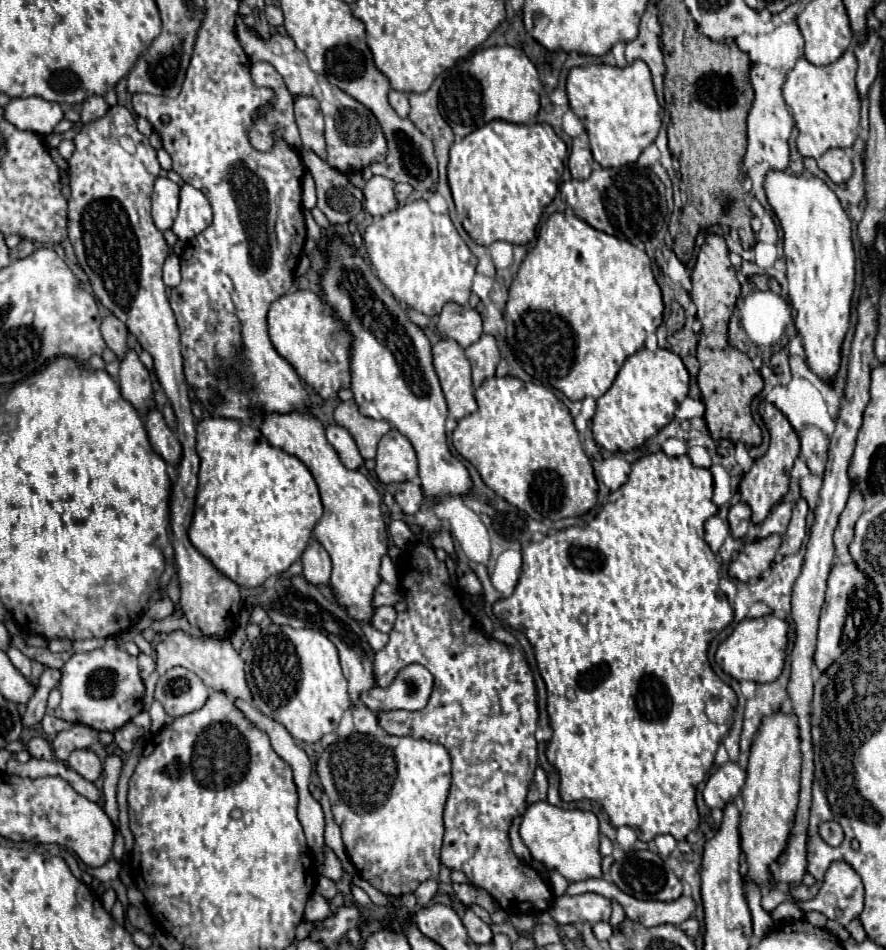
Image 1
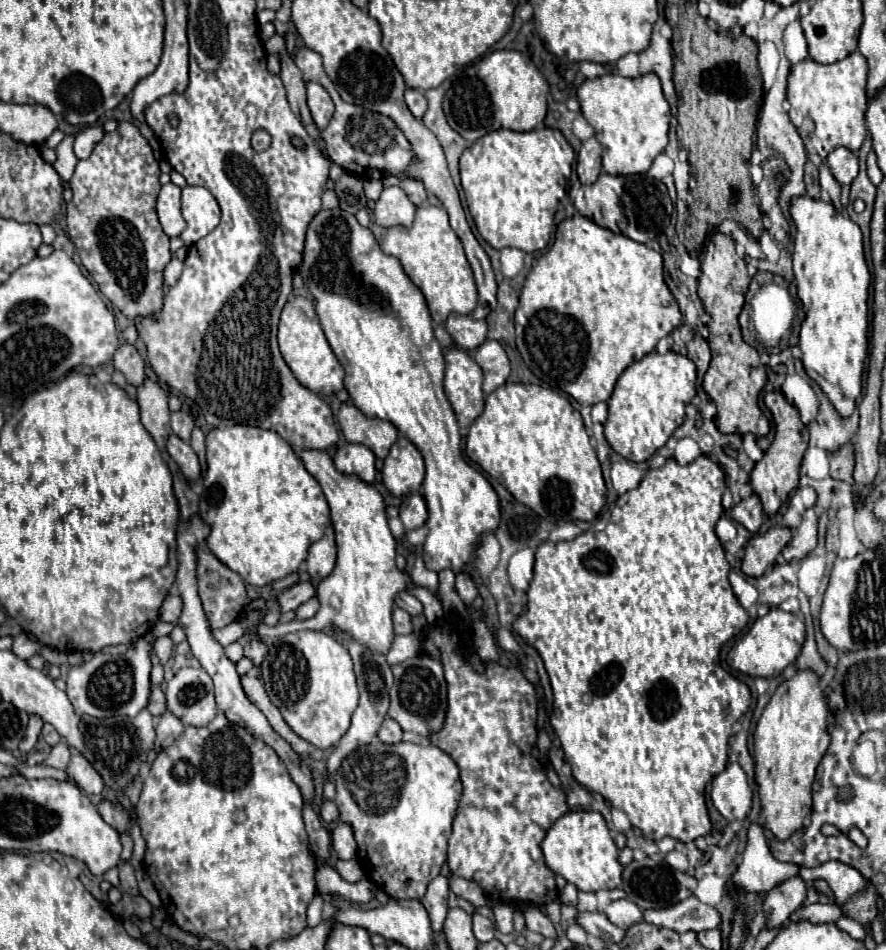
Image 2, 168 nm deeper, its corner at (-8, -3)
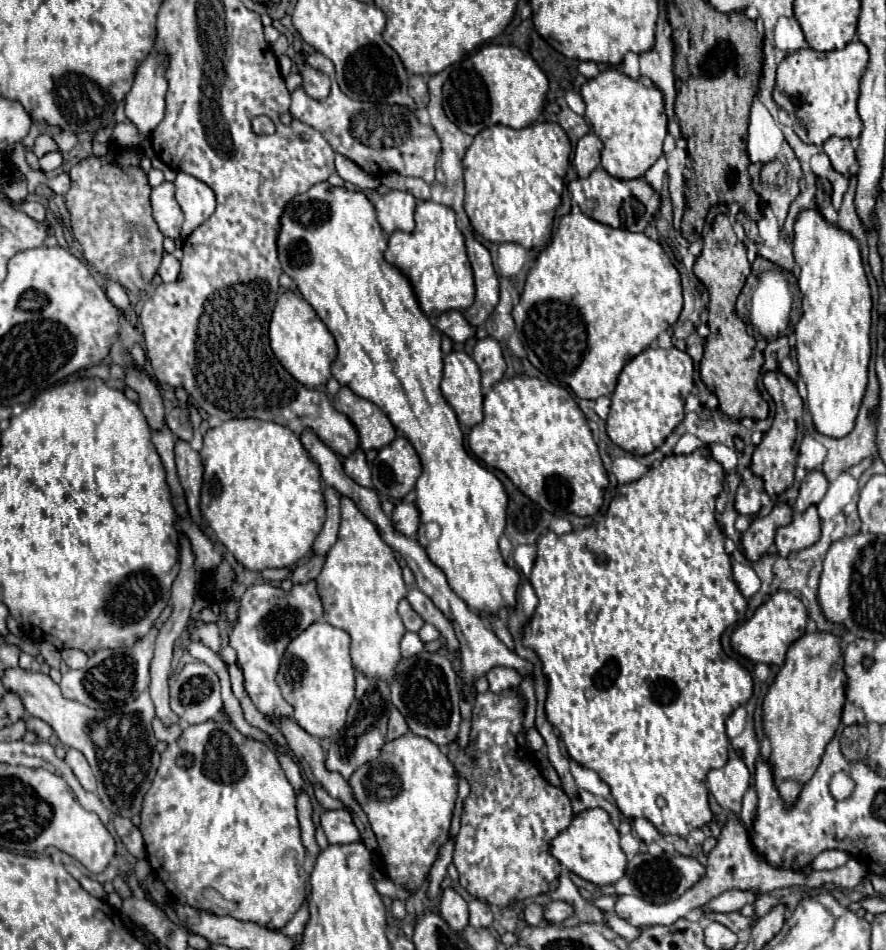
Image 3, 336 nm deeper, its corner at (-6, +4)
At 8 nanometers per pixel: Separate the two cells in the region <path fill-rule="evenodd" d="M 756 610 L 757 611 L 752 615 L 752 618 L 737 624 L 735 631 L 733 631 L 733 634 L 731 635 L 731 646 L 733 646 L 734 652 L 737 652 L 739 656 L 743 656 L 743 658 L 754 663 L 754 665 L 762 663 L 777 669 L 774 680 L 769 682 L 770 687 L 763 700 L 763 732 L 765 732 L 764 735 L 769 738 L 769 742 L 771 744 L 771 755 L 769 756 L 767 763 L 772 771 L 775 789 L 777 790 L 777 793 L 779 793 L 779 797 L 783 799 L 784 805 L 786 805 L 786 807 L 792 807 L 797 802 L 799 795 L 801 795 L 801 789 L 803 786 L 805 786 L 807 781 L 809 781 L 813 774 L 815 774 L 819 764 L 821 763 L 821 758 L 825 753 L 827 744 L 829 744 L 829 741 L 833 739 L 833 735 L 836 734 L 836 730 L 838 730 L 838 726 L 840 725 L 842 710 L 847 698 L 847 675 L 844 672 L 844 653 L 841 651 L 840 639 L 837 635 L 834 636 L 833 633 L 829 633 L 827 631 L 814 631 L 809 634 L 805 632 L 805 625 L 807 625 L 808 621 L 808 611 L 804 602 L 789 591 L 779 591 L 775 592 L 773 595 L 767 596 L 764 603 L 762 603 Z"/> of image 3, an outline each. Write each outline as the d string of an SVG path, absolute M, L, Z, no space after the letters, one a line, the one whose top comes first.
M779 591L767 596L764 603L756 610L752 618L737 624L731 635L731 646L733 646L734 652L754 665L762 663L776 669L780 668L785 663L789 648L792 648L792 644L806 633L805 625L808 621L806 606L799 597L791 592Z
M805 633L789 648L785 663L777 668L774 680L769 682L770 687L764 697L762 710L763 732L771 744L771 755L767 763L772 771L775 789L786 807L792 807L797 802L801 789L815 774L827 744L840 725L847 698L847 675L844 672L844 653L841 650L840 639L833 633Z

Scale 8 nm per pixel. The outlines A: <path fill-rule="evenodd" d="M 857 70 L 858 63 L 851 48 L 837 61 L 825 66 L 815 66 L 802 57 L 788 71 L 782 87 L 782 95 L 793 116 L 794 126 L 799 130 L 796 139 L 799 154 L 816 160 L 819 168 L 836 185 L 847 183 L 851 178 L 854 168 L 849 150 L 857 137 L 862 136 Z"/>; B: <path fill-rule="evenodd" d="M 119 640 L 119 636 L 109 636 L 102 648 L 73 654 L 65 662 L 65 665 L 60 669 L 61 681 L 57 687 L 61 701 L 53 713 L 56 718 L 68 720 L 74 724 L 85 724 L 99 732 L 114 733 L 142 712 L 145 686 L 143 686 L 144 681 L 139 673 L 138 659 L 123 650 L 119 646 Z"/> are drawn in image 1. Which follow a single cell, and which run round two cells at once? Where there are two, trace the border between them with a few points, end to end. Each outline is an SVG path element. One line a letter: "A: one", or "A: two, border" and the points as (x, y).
A: two, border (848, 150), (832, 147), (827, 149), (817, 160)
B: one

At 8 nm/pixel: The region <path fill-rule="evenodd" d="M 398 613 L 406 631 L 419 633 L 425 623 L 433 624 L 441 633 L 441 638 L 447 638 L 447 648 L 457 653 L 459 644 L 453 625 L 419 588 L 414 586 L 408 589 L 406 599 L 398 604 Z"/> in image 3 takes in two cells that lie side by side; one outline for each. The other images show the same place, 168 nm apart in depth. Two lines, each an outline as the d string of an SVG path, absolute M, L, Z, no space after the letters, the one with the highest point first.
M417 587L408 589L407 602L419 616L429 625L433 624L441 633L441 638L447 638L447 648L457 653L459 644L451 622L443 615L443 612L433 604L426 594L423 594Z
M406 599L398 604L398 613L401 621L405 625L406 631L419 633L420 628L426 623L421 616L411 608Z

